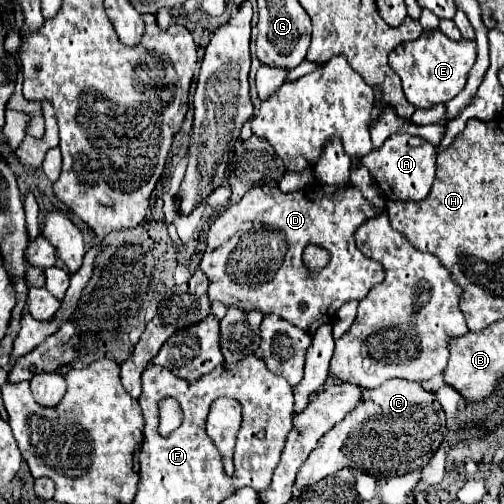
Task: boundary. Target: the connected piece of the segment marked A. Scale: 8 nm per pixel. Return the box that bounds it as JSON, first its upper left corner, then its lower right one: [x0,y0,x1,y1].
[360,134,436,202]

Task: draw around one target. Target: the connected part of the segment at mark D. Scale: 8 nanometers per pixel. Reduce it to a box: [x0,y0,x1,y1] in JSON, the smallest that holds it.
[200,182,384,334]

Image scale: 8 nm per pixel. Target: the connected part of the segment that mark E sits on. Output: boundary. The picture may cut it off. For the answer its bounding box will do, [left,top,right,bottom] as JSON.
[390,30,476,108]

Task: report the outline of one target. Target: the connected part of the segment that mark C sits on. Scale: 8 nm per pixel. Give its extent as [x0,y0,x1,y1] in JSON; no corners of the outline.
[296,380,445,488]

